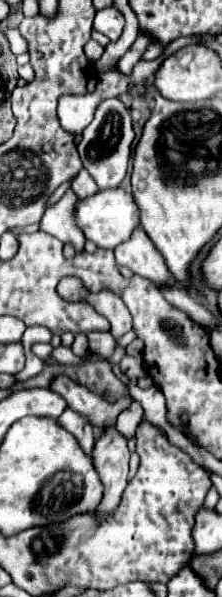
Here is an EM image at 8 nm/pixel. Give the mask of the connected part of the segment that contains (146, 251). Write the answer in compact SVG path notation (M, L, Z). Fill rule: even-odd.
M136 227L130 239L114 249L114 255L116 255L116 263L128 267L132 273L142 275L156 285L170 283L170 271L162 255L158 253L152 239L144 233L142 227Z

